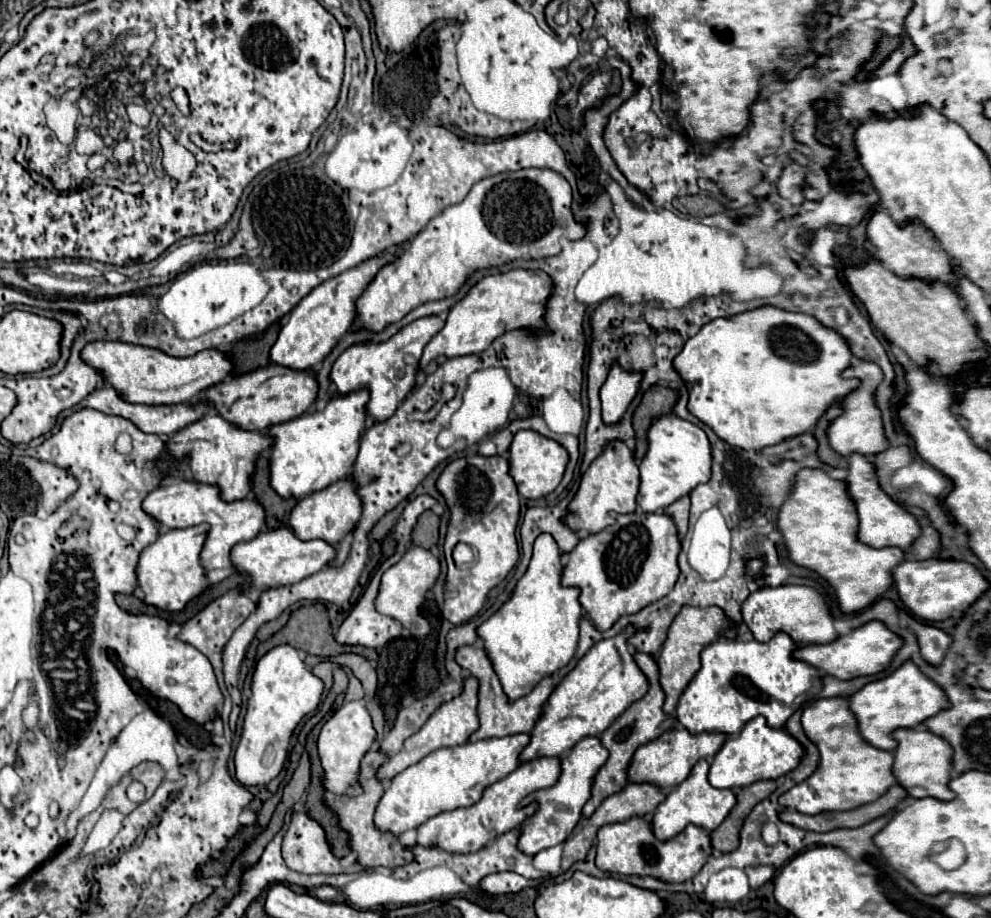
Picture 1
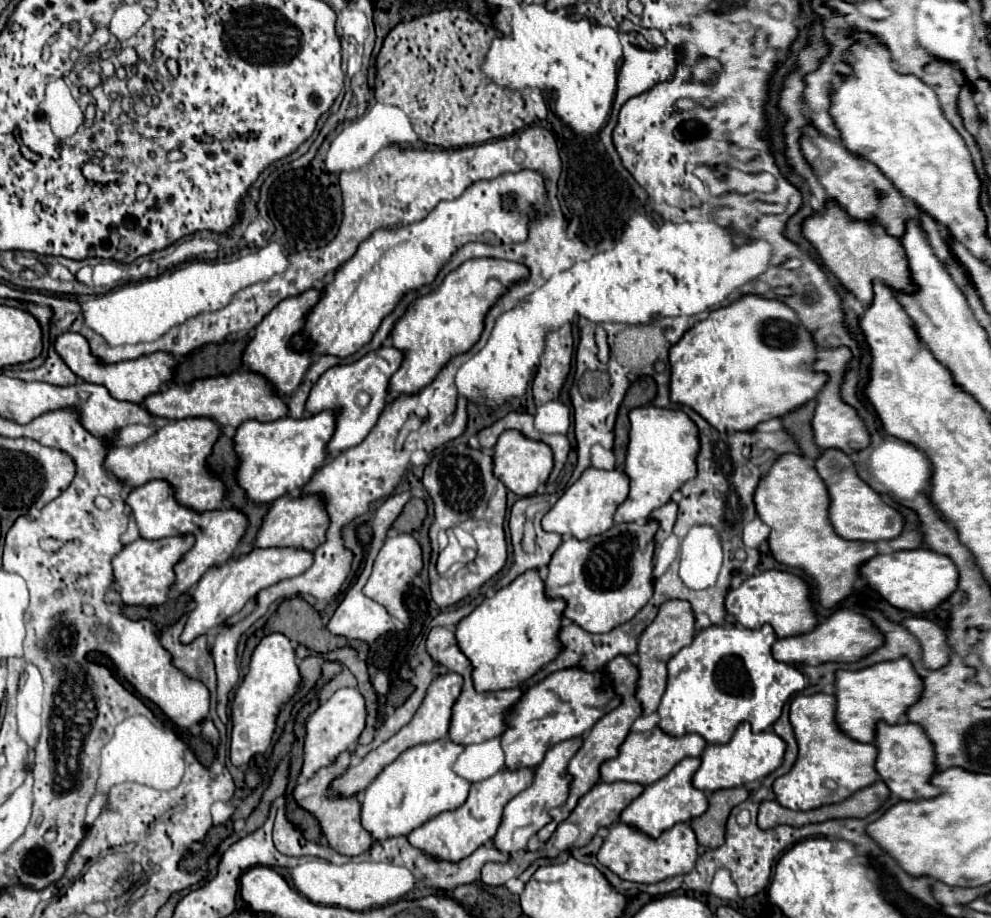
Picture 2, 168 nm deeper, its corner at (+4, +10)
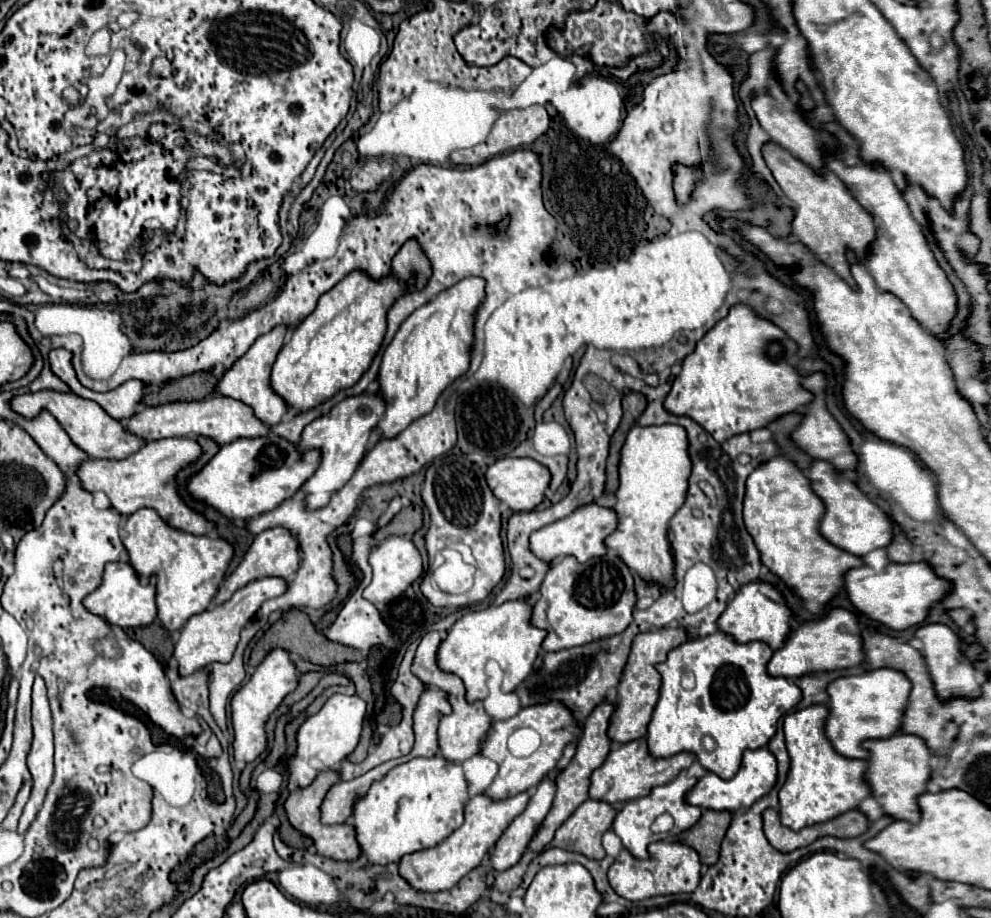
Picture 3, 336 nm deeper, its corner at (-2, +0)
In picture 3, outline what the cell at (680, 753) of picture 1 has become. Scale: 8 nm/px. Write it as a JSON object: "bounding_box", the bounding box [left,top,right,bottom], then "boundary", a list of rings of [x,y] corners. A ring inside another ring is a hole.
{"bounding_box":[589,739,695,805],"boundary":[[[635,739],[623,745],[615,745],[607,757],[607,761],[593,771],[591,775],[591,789],[589,789],[589,797],[591,799],[599,799],[599,801],[607,801],[611,805],[619,805],[631,799],[641,799],[645,795],[649,795],[649,791],[653,787],[665,785],[669,781],[673,781],[681,769],[687,769],[691,763],[695,761],[693,753],[677,753],[673,757],[653,757],[647,749],[647,739]]]}

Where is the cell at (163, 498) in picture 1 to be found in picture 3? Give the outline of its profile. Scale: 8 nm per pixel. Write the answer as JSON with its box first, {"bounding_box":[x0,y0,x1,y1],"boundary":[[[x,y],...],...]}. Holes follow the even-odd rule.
{"bounding_box":[123,507,235,633],"boundary":[[[149,507],[127,517],[123,525],[123,545],[141,583],[147,583],[151,575],[157,575],[157,613],[163,627],[171,633],[179,631],[191,615],[201,613],[211,605],[235,553],[233,545],[223,537],[213,539],[207,535],[173,531],[173,527],[169,527],[157,511],[149,511]]]}

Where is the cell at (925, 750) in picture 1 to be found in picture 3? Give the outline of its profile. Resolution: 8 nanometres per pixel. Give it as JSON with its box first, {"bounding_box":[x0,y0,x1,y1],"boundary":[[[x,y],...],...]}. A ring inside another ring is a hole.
{"bounding_box":[863,733,931,823],"boundary":[[[897,733],[887,739],[867,739],[863,741],[863,747],[871,753],[865,777],[873,789],[873,797],[881,803],[887,815],[917,823],[921,819],[921,807],[917,799],[927,791],[927,781],[931,777],[931,751],[927,743],[917,735]]]}

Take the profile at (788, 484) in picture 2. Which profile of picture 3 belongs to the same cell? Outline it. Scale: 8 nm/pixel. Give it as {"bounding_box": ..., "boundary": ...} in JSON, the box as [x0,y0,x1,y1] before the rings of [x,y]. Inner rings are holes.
{"bounding_box":[743,455,865,615],"boundary":[[[785,455],[763,463],[749,475],[743,519],[761,551],[761,561],[781,577],[815,615],[821,615],[827,603],[843,589],[841,579],[845,579],[845,571],[865,565],[861,557],[849,555],[819,533],[821,515],[825,515],[825,505],[813,495],[813,487],[809,487],[809,479],[803,471]]]}

